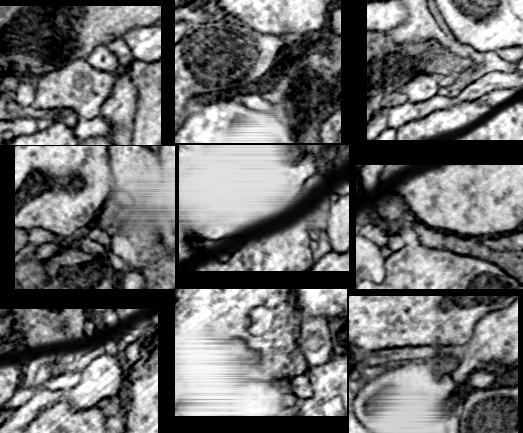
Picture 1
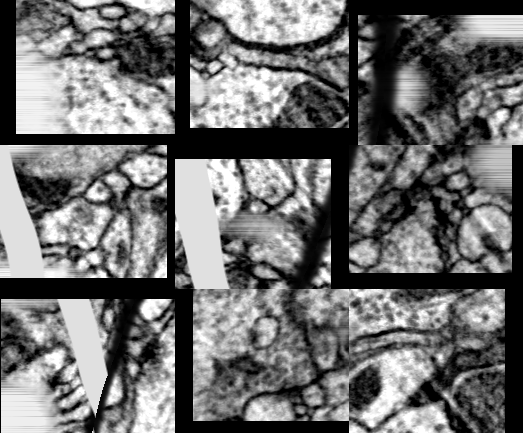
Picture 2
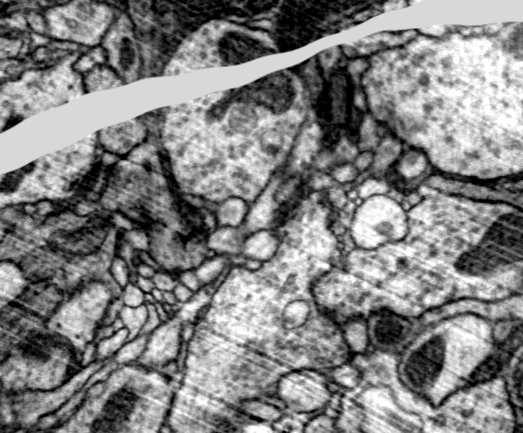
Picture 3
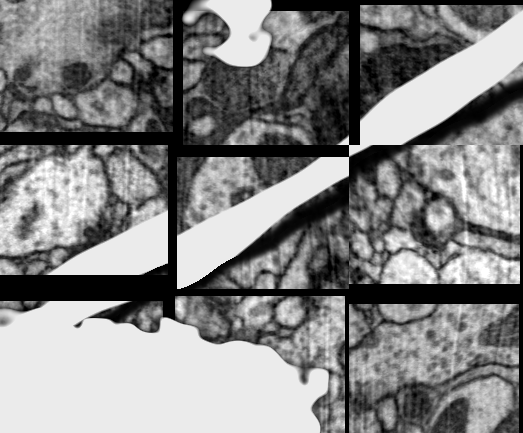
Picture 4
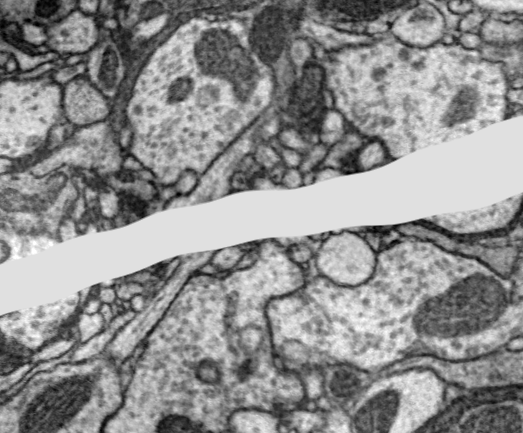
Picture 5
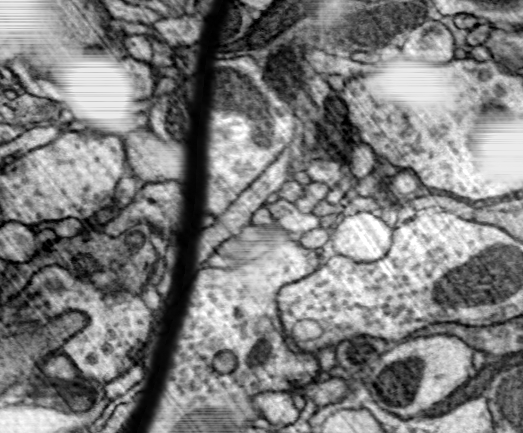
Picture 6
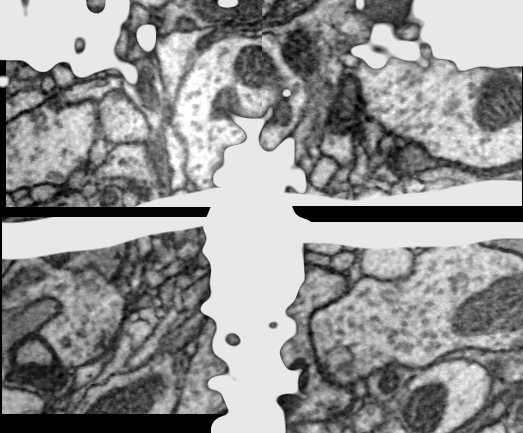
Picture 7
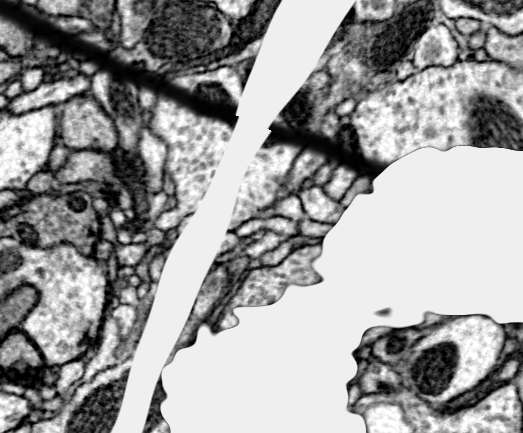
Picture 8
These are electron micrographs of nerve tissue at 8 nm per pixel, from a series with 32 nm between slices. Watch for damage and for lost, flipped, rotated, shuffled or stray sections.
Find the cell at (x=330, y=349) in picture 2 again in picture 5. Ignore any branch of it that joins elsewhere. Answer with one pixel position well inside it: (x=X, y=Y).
(x=314, y=384)

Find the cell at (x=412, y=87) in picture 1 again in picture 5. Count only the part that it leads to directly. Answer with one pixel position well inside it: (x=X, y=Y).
(x=376, y=26)

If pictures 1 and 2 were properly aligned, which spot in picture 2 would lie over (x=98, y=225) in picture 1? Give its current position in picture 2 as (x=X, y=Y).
(x=234, y=237)

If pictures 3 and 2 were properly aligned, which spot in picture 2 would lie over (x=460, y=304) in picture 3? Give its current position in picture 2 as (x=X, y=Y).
(x=397, y=333)

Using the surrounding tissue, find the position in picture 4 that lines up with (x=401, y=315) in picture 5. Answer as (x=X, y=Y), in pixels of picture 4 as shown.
(x=465, y=336)

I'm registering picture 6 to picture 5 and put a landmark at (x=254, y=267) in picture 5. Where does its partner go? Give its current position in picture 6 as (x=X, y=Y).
(x=265, y=258)

